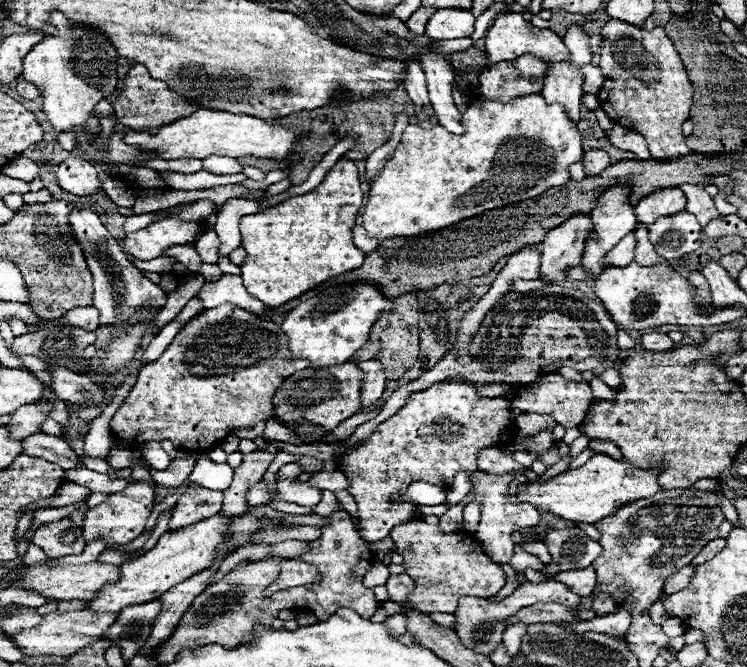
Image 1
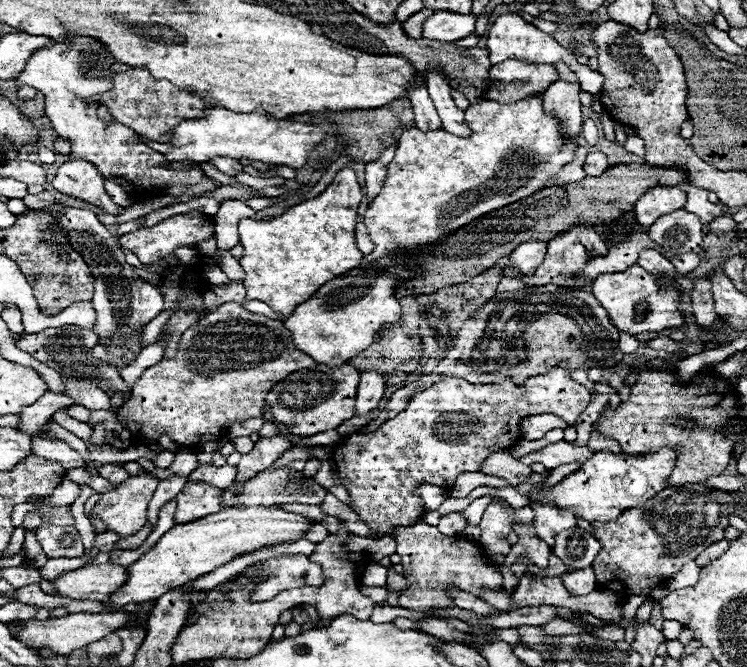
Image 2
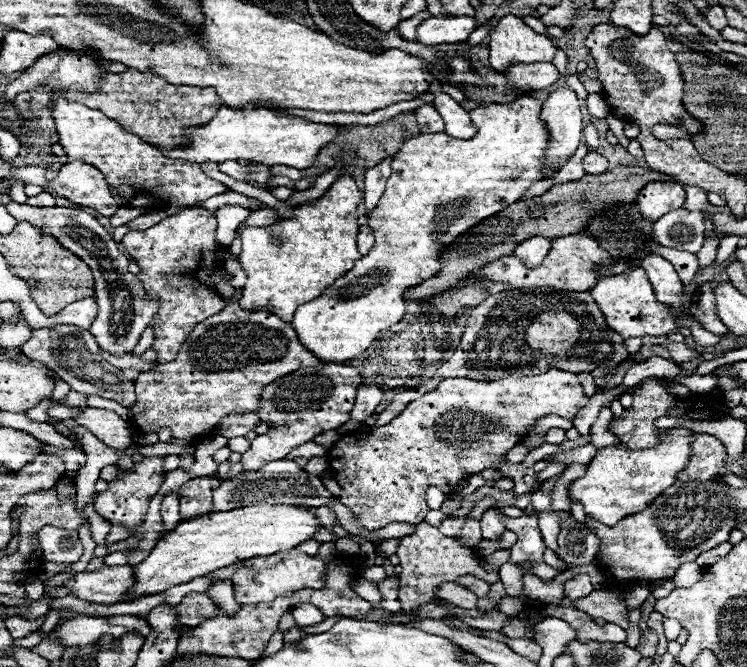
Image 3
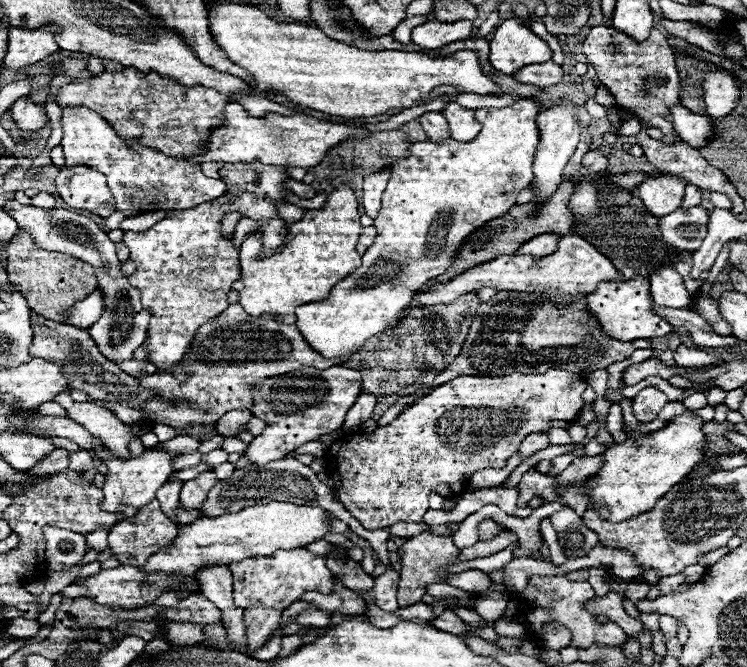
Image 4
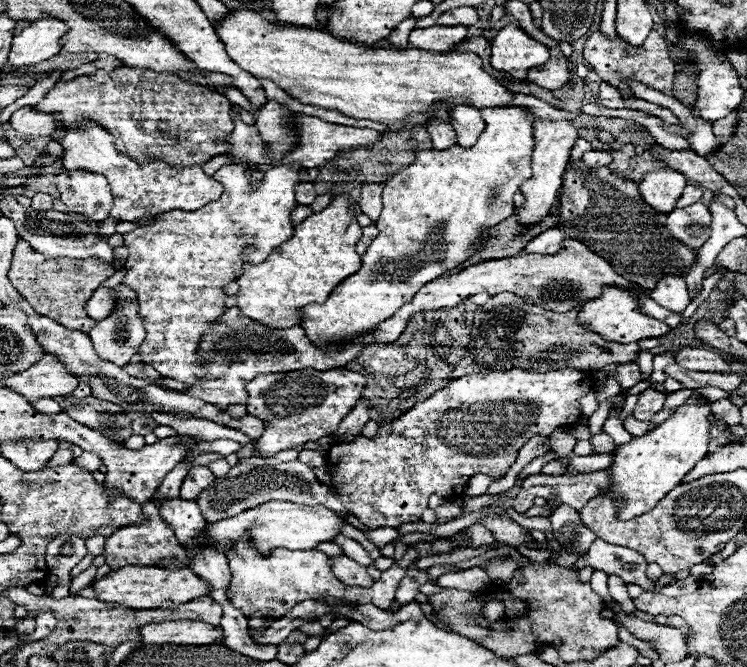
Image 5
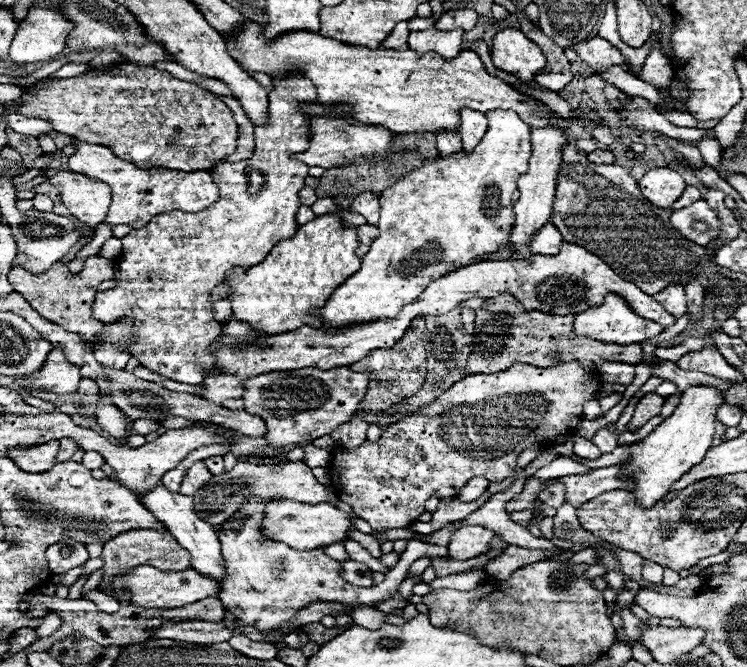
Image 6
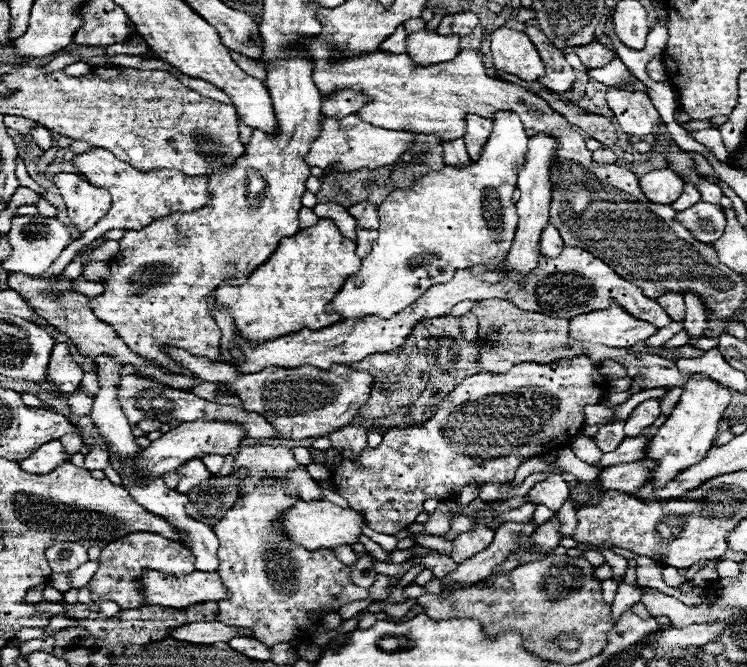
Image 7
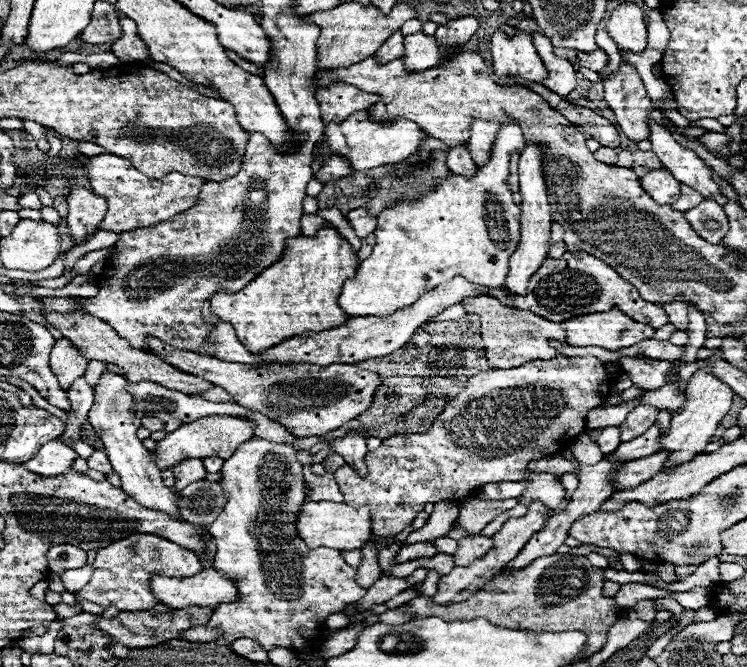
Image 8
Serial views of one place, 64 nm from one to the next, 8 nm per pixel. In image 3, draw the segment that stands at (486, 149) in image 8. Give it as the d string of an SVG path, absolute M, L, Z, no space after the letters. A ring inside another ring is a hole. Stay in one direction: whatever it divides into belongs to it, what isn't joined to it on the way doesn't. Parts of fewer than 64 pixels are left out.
M432 84L430 92L434 94L434 106L440 112L440 116L446 122L446 132L450 136L456 136L460 140L468 140L476 136L476 126L470 122L468 110L464 110L456 100L452 100L448 94L440 92L440 84Z

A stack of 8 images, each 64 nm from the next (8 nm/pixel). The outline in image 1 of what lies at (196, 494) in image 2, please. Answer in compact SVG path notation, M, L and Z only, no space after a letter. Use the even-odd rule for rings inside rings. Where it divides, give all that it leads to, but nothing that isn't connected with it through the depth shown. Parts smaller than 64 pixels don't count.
M190 484L188 490L178 498L172 518L170 530L184 528L188 524L196 524L204 518L210 518L222 510L222 492L208 490L198 484Z

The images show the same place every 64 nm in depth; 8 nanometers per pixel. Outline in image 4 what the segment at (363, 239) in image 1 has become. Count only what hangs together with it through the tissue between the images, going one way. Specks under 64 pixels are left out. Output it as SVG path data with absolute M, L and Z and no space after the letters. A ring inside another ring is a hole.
M374 226L362 228L362 234L360 234L360 240L358 240L358 246L356 246L358 254L364 254L366 248L374 242L374 238L376 238L376 228L374 228Z

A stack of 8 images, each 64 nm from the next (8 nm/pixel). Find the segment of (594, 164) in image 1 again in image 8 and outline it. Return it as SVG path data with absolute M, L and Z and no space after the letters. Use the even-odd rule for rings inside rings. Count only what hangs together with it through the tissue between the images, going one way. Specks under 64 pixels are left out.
M600 146L596 152L594 152L594 158L604 162L604 164L616 164L616 150L614 148L606 148L606 146Z

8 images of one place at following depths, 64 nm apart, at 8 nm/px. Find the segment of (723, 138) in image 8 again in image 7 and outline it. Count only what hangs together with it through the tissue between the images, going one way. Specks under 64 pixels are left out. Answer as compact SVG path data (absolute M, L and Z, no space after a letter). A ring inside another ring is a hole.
M706 128L706 130L698 130L698 132L690 132L690 136L694 136L700 144L704 144L708 150L712 150L718 160L728 162L730 154L728 154L728 150L724 148L722 134L720 134L716 128Z

